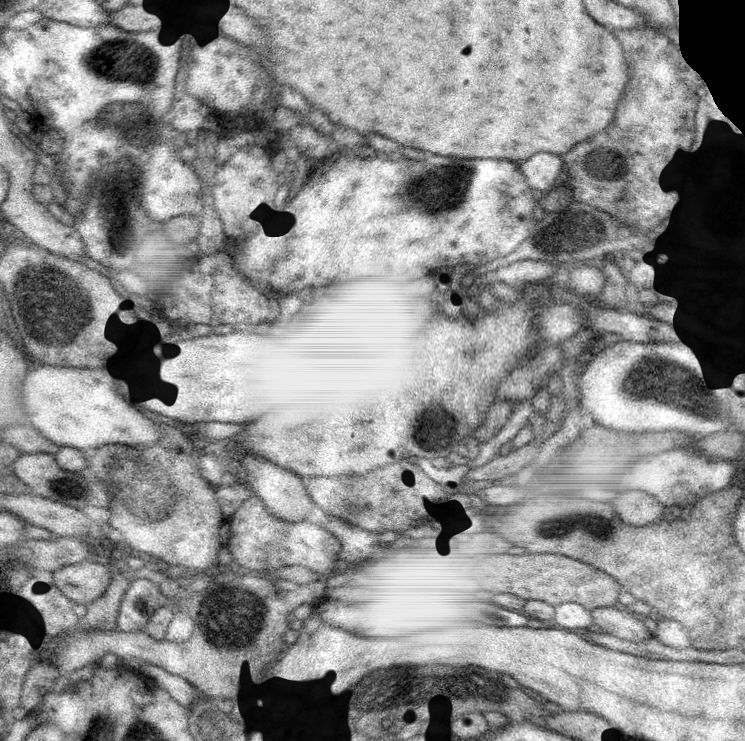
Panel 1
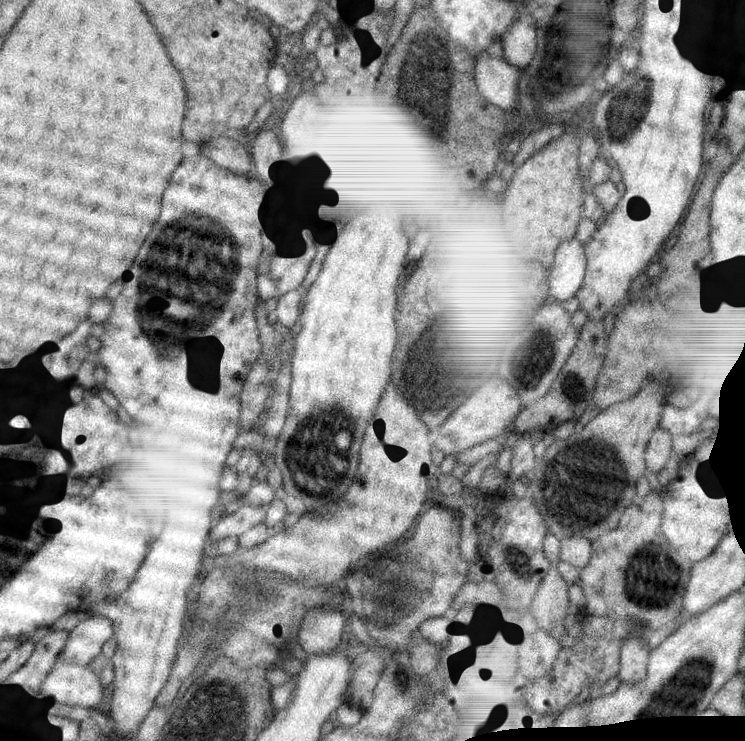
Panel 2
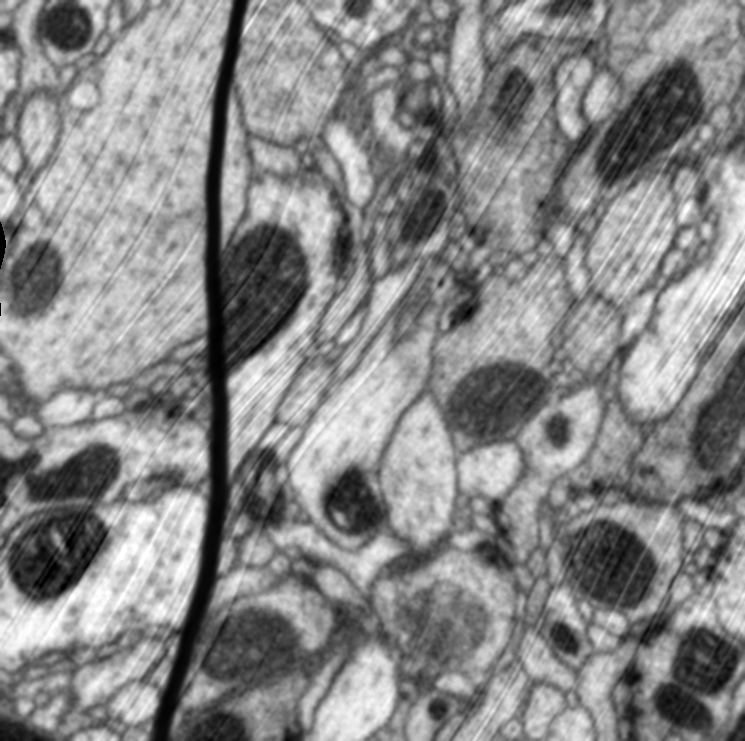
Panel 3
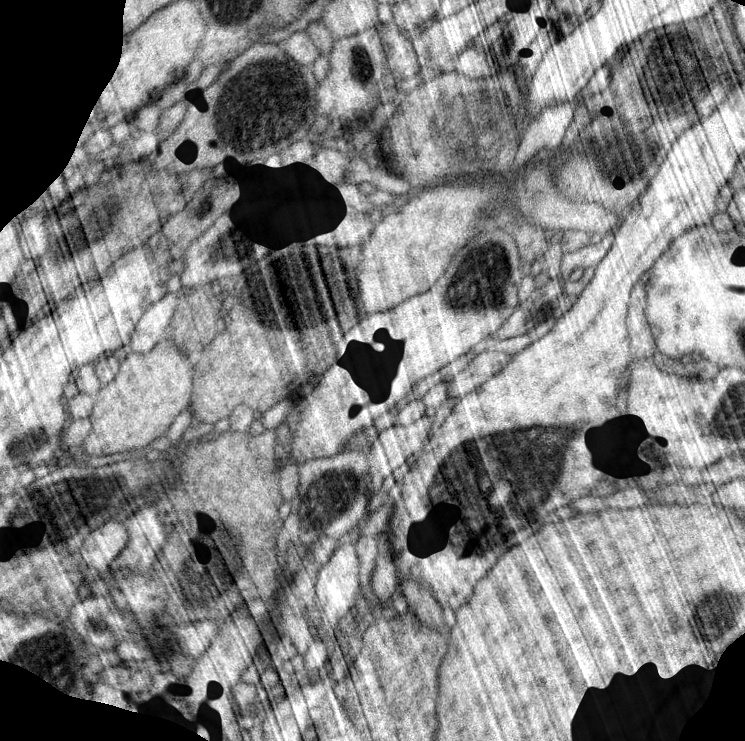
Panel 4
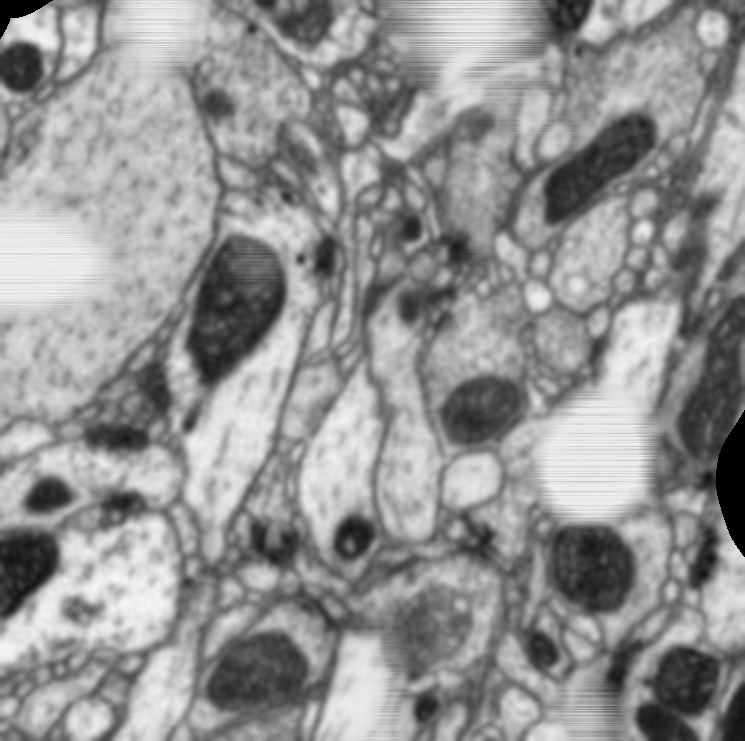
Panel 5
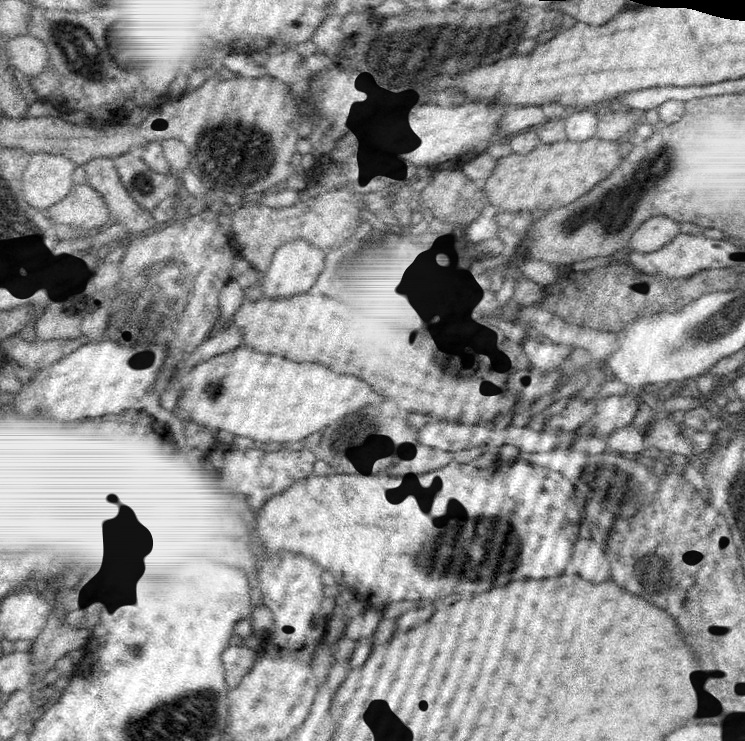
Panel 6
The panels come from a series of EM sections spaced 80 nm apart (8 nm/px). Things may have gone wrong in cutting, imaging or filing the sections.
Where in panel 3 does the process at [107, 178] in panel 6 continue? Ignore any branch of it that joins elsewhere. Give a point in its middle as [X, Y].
[538, 660]

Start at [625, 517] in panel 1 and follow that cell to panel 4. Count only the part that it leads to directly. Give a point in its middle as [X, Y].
[101, 544]

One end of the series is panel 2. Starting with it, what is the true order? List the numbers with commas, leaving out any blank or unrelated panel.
2, 4, 3, 5, 6, 1

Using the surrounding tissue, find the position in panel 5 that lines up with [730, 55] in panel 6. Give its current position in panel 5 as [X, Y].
[743, 96]

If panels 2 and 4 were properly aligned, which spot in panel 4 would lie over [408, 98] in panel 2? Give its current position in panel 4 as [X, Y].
[240, 554]

